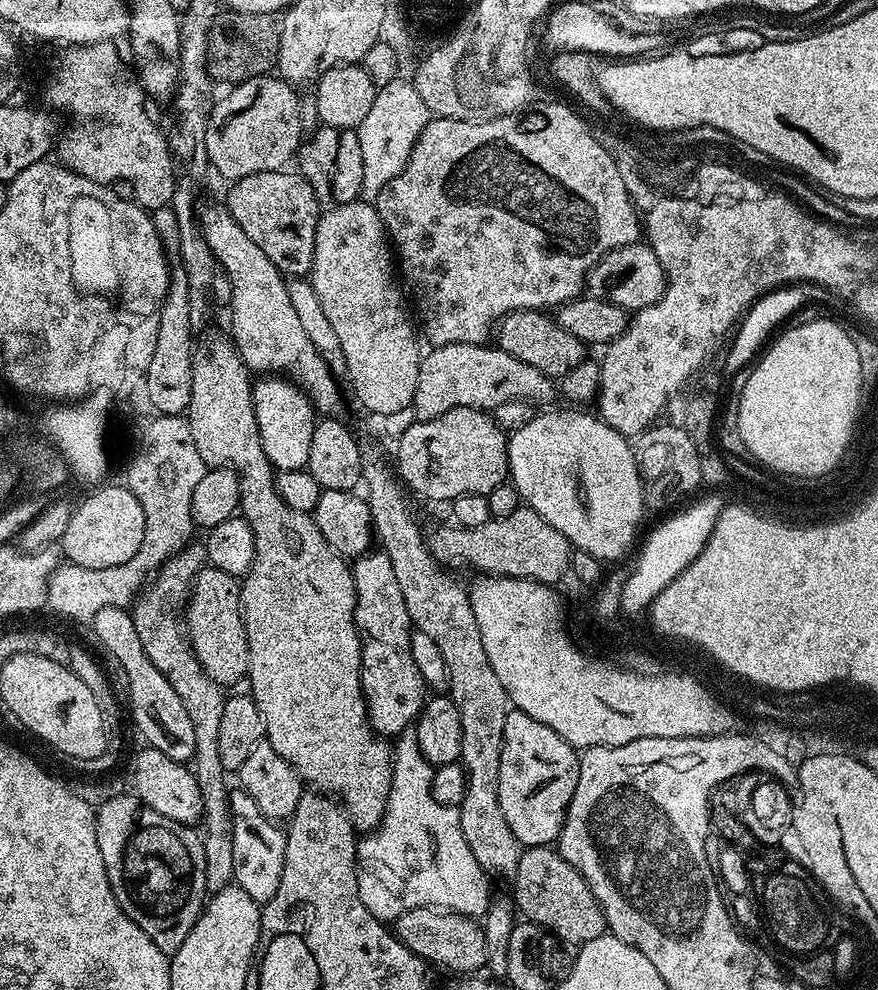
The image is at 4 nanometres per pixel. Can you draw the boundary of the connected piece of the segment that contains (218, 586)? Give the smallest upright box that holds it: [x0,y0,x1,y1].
[186,566,248,686]

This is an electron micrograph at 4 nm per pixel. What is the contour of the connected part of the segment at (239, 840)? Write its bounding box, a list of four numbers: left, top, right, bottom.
[230,790,286,906]

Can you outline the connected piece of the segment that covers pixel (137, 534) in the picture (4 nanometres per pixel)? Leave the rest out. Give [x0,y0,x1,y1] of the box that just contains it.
[59,483,146,570]

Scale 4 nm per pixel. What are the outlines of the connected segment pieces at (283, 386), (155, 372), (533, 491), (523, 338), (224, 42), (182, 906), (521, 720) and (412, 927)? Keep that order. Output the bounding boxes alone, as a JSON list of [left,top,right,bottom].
[[252,374,318,472],[146,266,194,416],[508,410,646,562],[498,308,586,378],[207,10,280,86],[96,794,208,954],[498,711,580,848],[394,908,487,974]]

